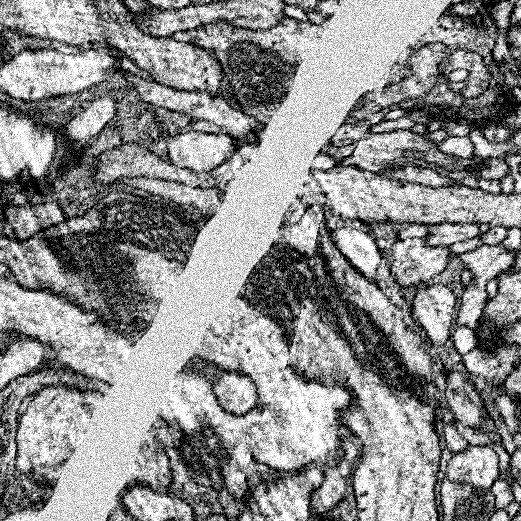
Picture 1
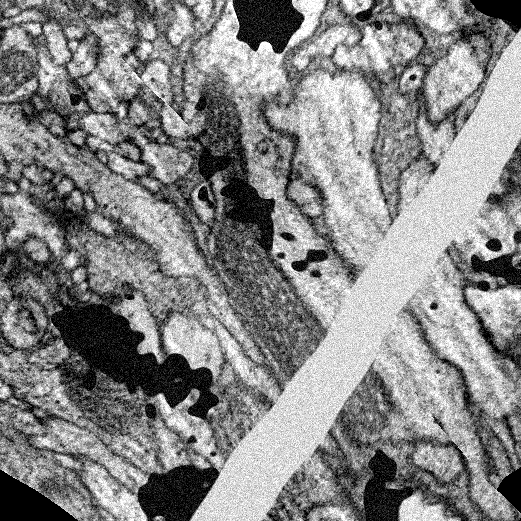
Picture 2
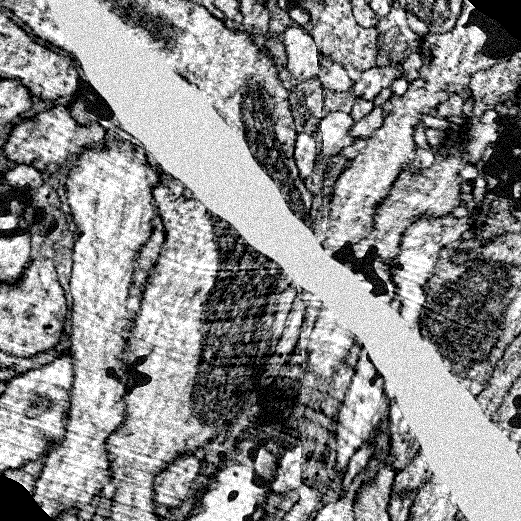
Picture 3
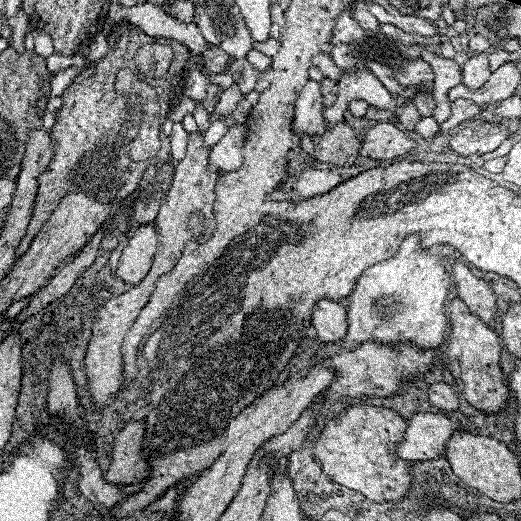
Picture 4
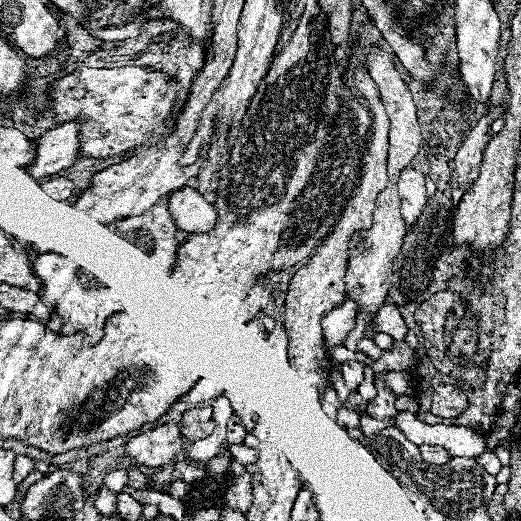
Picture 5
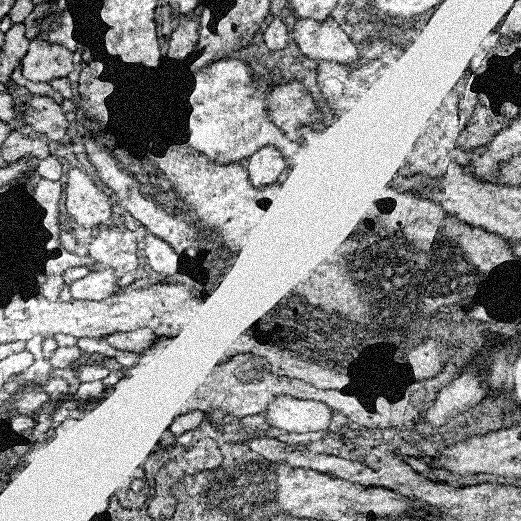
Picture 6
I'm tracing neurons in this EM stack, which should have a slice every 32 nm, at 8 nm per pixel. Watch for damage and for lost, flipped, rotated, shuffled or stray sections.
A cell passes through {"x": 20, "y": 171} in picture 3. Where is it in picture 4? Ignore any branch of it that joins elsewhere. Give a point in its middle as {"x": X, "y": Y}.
{"x": 442, "y": 395}

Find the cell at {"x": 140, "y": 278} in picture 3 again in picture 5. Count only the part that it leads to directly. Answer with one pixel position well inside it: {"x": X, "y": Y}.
{"x": 195, "y": 216}

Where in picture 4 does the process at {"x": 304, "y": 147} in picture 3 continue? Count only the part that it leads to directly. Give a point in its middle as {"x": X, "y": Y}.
{"x": 312, "y": 183}

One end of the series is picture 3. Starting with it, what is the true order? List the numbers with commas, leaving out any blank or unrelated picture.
3, 2, 1, 6, 4, 5

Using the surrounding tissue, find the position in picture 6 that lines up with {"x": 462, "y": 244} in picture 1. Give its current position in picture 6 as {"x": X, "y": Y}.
{"x": 79, "y": 273}

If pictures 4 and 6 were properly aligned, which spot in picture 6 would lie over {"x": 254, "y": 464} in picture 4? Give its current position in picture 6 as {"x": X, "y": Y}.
{"x": 494, "y": 178}

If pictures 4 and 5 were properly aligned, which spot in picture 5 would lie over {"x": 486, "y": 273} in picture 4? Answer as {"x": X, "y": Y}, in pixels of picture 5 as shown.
{"x": 17, "y": 316}

